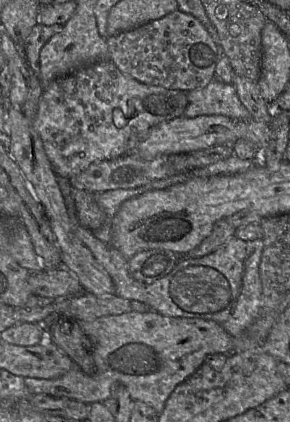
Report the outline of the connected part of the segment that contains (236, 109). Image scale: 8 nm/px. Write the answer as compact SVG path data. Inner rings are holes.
M213 78L205 88L187 91L186 95L187 106L183 113L185 117L223 115L238 120L251 118L232 83Z

